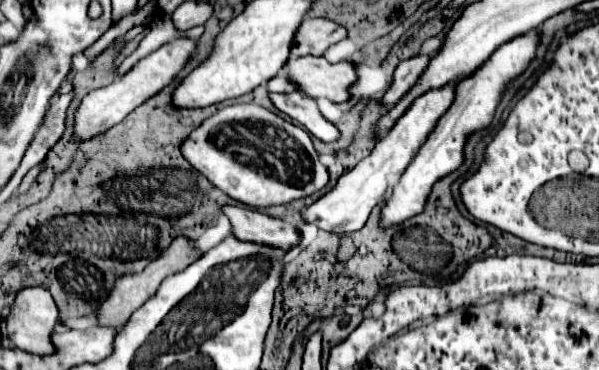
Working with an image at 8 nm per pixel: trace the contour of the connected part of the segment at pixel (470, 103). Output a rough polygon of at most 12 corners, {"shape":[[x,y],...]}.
{"shape":[[541,28],[501,44],[393,186],[381,230],[425,212],[433,186],[463,166],[467,138],[537,58]]}

